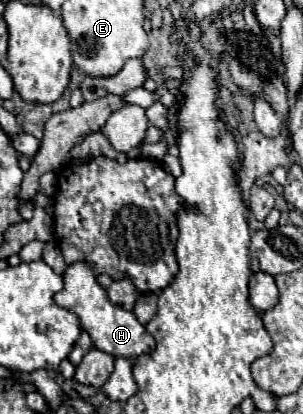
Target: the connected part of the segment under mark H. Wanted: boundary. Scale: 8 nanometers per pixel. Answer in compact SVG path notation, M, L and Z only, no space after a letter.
M76 262L68 266L64 272L64 290L54 296L54 302L62 308L68 308L78 316L80 328L86 330L94 342L94 346L114 358L124 356L124 358L138 358L142 354L152 352L156 348L154 338L148 334L144 324L136 320L136 316L108 300L106 290L96 282L96 276L92 274L90 266L86 262Z

